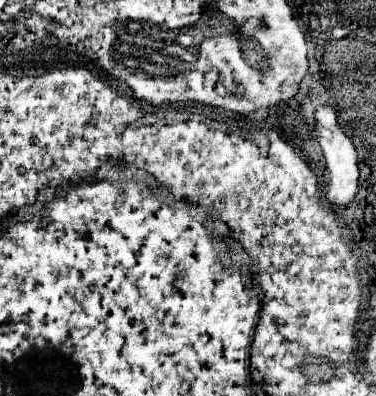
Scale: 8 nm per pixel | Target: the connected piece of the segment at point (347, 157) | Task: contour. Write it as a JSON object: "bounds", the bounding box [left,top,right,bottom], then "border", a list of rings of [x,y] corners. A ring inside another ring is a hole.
{"bounds":[316,105,358,207],"border":[[[322,105],[316,111],[316,133],[318,133],[318,143],[322,145],[324,151],[324,159],[326,159],[326,167],[330,173],[330,187],[328,187],[328,201],[334,203],[336,207],[348,207],[358,191],[358,155],[356,155],[356,147],[352,147],[354,143],[344,135],[344,131],[340,129],[340,125],[336,123],[336,119],[332,117],[332,107]]]}

